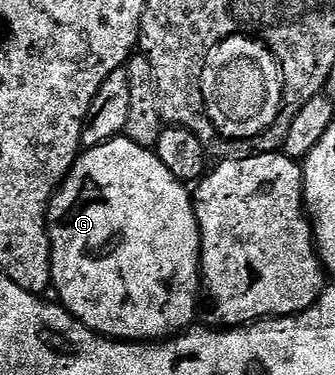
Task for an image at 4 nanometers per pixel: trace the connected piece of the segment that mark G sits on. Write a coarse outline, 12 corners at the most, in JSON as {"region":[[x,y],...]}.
{"region":[[85,149],[50,199],[57,303],[111,340],[200,308],[192,192]]}

